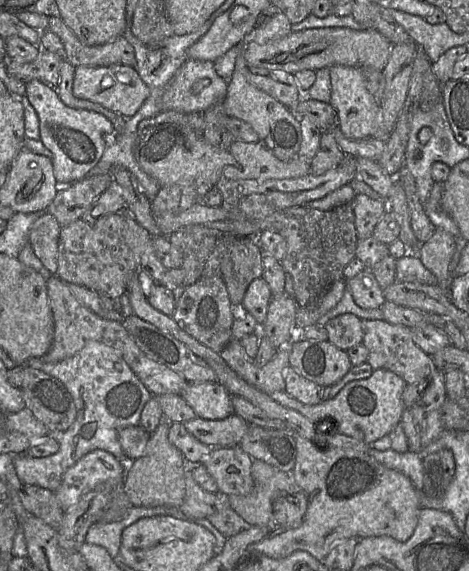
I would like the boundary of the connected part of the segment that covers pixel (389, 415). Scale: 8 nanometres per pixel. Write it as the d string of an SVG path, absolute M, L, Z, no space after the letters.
M378 369L367 379L349 382L333 399L321 401L317 405L304 404L286 391L273 392L270 397L280 405L298 411L315 424L323 421L322 426L329 427L330 432L341 433L371 444L389 435L401 422L404 411L402 393L406 385L407 382L394 372Z

